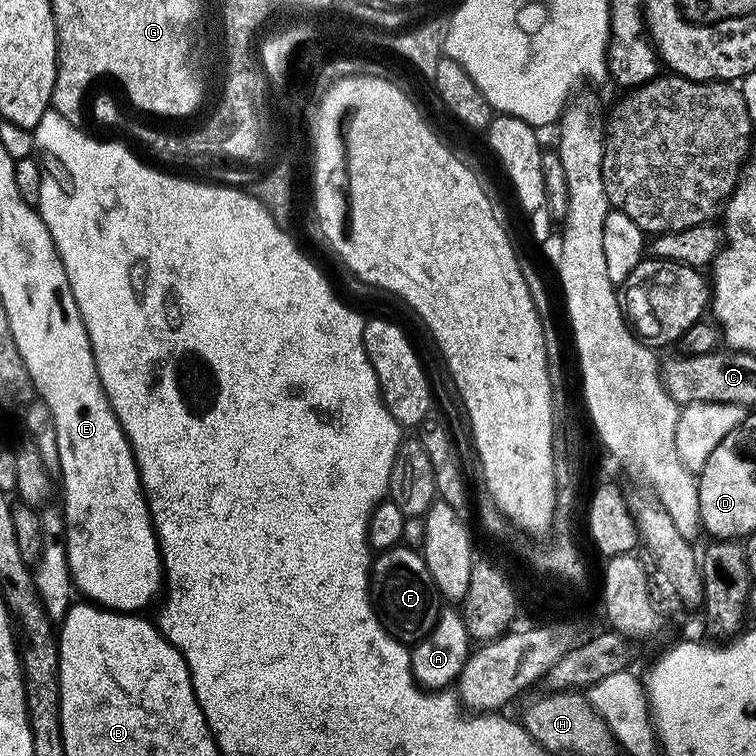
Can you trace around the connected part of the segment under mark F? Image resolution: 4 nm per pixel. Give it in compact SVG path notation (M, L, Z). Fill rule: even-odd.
M407 546L387 548L371 561L368 593L372 601L378 601L375 605L376 617L384 623L384 629L405 646L417 644L426 638L442 611L441 597L434 586L434 578L430 578L430 570L423 555Z

